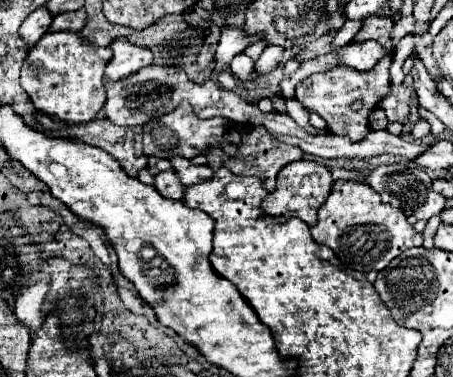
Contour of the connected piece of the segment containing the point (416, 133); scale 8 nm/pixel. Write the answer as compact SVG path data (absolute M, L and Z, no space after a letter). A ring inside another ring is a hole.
M418 116L418 120L412 124L412 130L410 130L410 136L412 138L424 138L430 134L430 124L428 120L424 120L422 116Z

